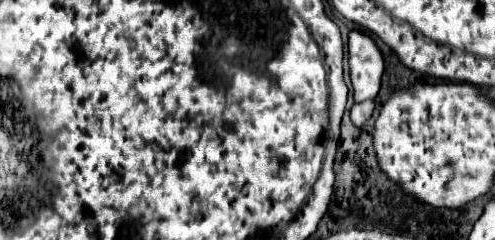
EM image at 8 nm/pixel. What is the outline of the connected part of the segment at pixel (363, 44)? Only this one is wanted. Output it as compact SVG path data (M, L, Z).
M361 31L349 33L349 75L355 89L355 103L375 99L381 89L383 55L377 43Z

